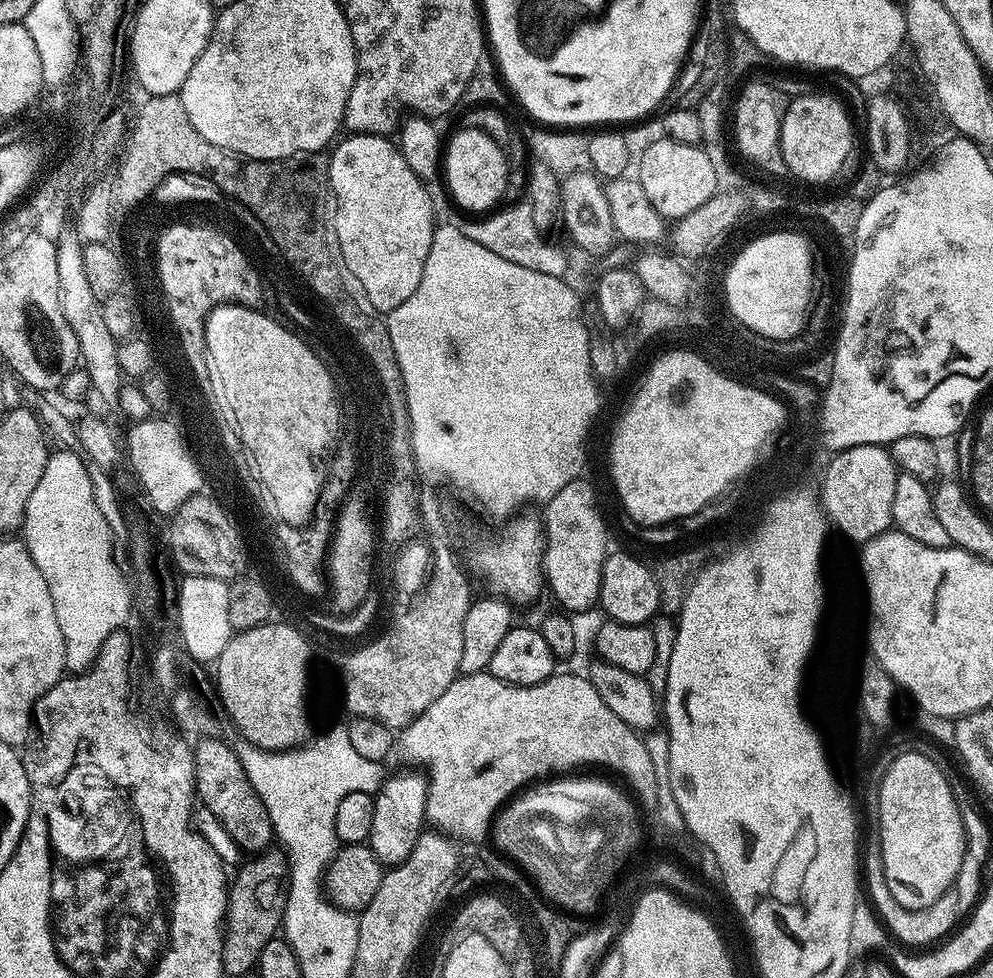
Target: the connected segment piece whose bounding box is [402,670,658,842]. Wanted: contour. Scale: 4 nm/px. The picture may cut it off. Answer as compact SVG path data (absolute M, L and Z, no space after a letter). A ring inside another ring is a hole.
M487 670L469 676L461 674L456 677L456 681L437 700L430 702L428 709L413 724L409 724L407 728L403 729L402 736L404 736L404 748L408 751L409 758L417 760L420 764L428 764L428 772L426 771L428 781L426 816L431 823L433 820L436 823L433 825L443 833L448 828L452 828L452 831L463 832L464 835L473 837L479 836L483 842L487 841L492 831L493 819L496 813L504 807L509 797L549 774L564 774L567 773L564 772L567 768L576 768L579 764L605 764L606 767L621 772L628 779L629 785L627 784L627 787L631 789L635 799L641 805L644 803L646 807L653 809L658 805L658 774L654 774L654 762L650 760L650 750L646 750L644 745L644 736L637 732L635 728L626 726L626 722L622 722L622 718L618 718L618 714L614 714L614 710L610 710L610 706L606 706L606 702L602 702L602 694L598 694L598 690L592 685L591 679L587 675L575 676L572 672L560 670L534 686L523 688L517 684L502 682L498 678L494 678L492 673Z

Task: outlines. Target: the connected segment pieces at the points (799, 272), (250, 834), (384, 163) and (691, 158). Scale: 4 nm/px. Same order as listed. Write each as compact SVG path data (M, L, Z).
M765 231L764 234L768 240L758 240L757 243L747 248L747 250L739 251L732 260L732 265L726 268L724 272L724 289L726 290L726 298L733 303L733 309L746 321L751 328L760 328L760 335L764 335L768 340L788 341L795 340L805 331L808 323L808 315L810 305L813 300L808 296L808 252L804 252L804 244L801 240L796 240L796 236L769 236Z
M221 738L199 743L199 747L191 753L194 792L199 803L204 804L206 810L214 814L214 818L218 818L218 822L240 848L241 853L260 854L274 840L270 814L266 806L262 806L262 798L258 798L254 786L250 786L250 778L246 778L246 770L236 757L235 747L226 741L227 739Z
M388 136L345 137L331 149L328 161L328 181L336 199L342 252L348 256L346 264L351 273L362 282L367 303L376 307L372 308L377 313L387 314L402 306L418 290L418 282L422 282L422 266L426 266L426 254L430 254L436 229L432 220L433 193L406 166L406 158Z
M667 138L659 139L654 142L652 140L647 148L639 153L640 173L638 173L638 179L642 189L646 190L646 196L651 205L654 206L658 214L663 216L665 221L677 222L710 201L711 196L708 195L708 192L712 190L712 167L714 162L711 160L709 153L705 149L702 150L703 147L674 142Z

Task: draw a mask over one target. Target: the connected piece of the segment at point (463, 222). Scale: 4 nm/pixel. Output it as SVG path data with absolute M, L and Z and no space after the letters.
M512 202L504 207L483 218L469 218L460 214L460 217L455 217L454 222L460 227L462 234L466 234L466 238L474 238L474 242L486 246L486 250L494 250L494 254L499 254L501 258L506 258L509 262L518 262L518 266L526 266L526 270L538 270L538 274L563 277L569 271L569 253L560 249L558 245L551 244L543 236L545 233L534 222L530 204Z

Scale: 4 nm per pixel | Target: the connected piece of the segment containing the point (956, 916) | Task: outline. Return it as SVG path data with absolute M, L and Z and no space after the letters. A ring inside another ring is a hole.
M872 850L872 853L865 860L863 857L862 872L863 875L864 872L868 875L866 896L876 916L882 921L884 928L893 937L896 935L902 943L926 944L922 946L935 945L937 942L943 941L961 923L962 913L958 910L958 890L955 886L944 892L936 902L930 902L930 906L925 908L907 908L896 901L894 894L890 894L879 851Z

